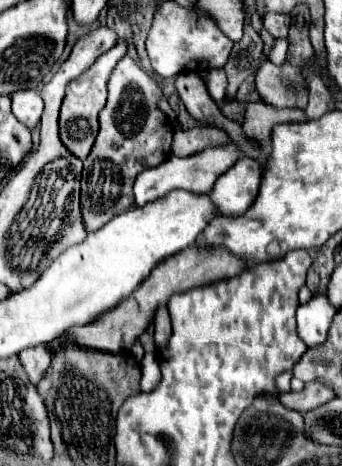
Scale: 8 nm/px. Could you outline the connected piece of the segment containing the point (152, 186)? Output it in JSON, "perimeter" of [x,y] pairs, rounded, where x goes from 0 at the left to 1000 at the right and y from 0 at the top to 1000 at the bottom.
{"perimeter":[[[667,305],[655,313],[626,313],[626,318],[591,322],[585,330],[544,335],[544,339],[497,335],[474,352],[462,352],[456,361],[427,361],[398,378],[398,391],[392,391],[398,442],[421,442],[427,433],[462,429],[480,416],[491,416],[503,403],[544,403],[544,408],[556,408],[567,416],[602,416],[608,408],[620,408],[632,382],[643,373],[655,373],[655,365],[678,361],[678,352],[690,352],[690,343],[702,335],[708,335],[708,326],[690,318],[684,305]]]}

